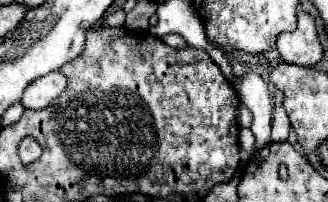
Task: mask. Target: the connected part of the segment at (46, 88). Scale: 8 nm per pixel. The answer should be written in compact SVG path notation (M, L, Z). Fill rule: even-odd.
M50 72L26 88L22 104L32 110L42 110L50 106L50 102L58 98L64 92L64 88L66 88L66 76L62 72Z

